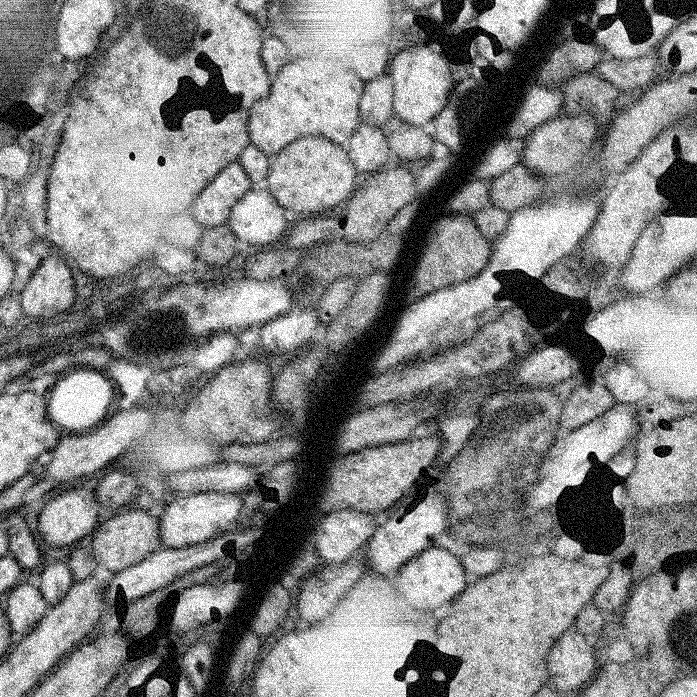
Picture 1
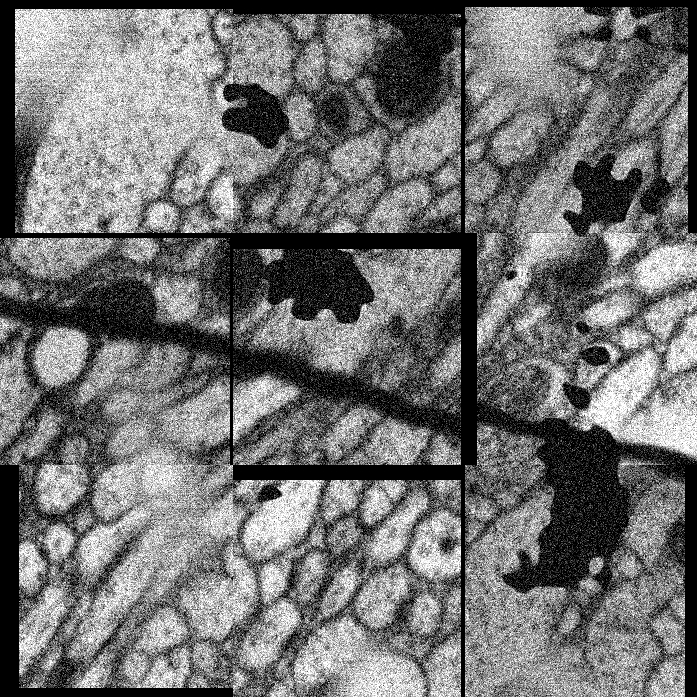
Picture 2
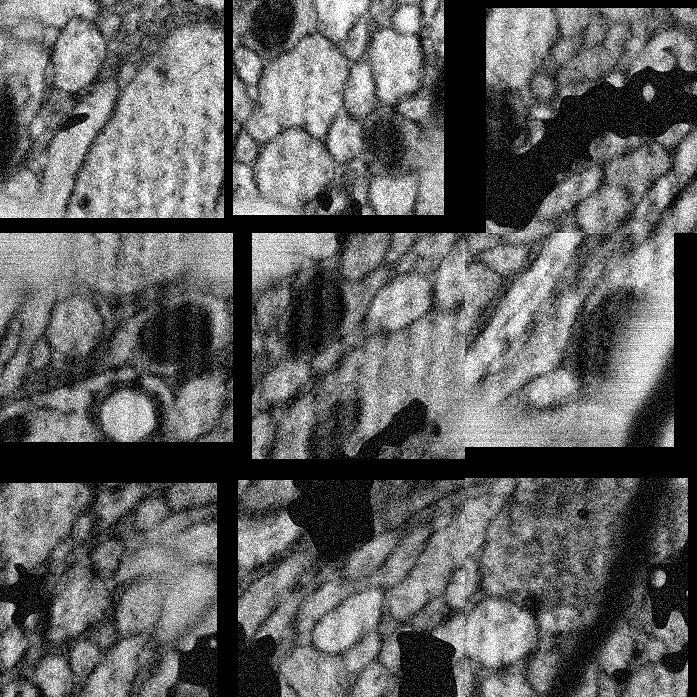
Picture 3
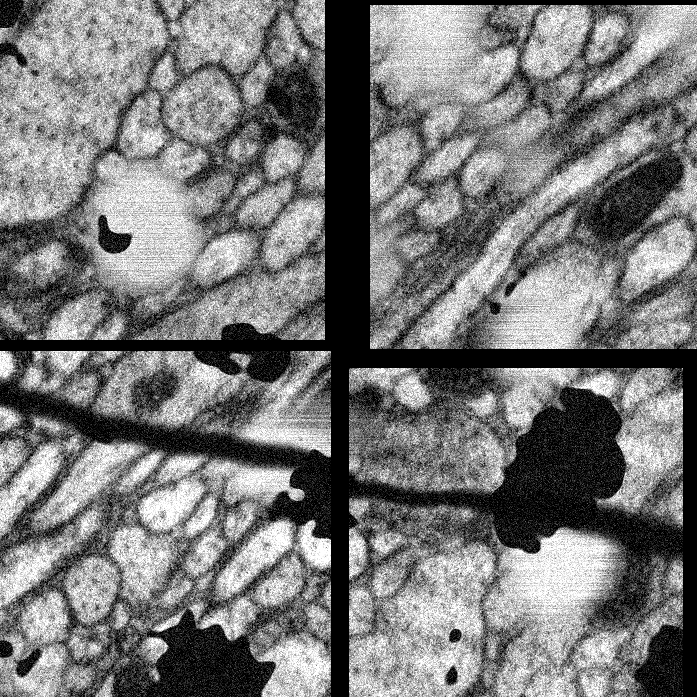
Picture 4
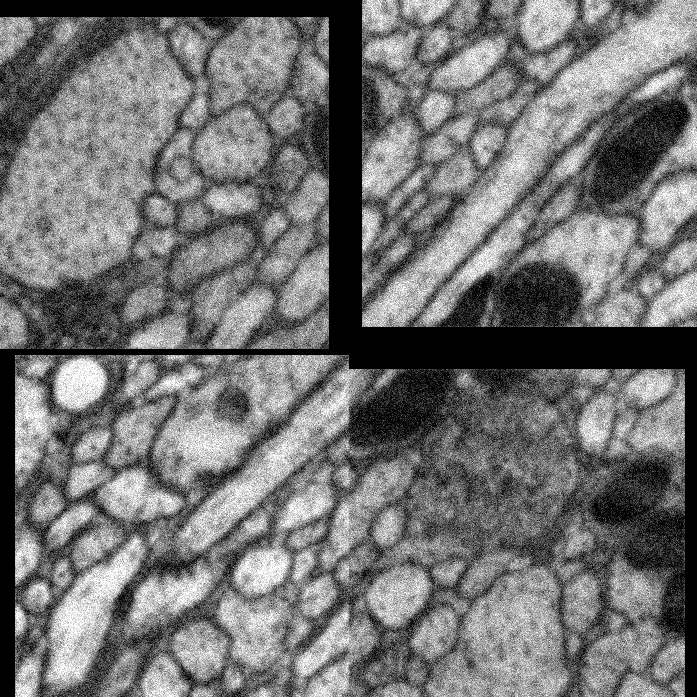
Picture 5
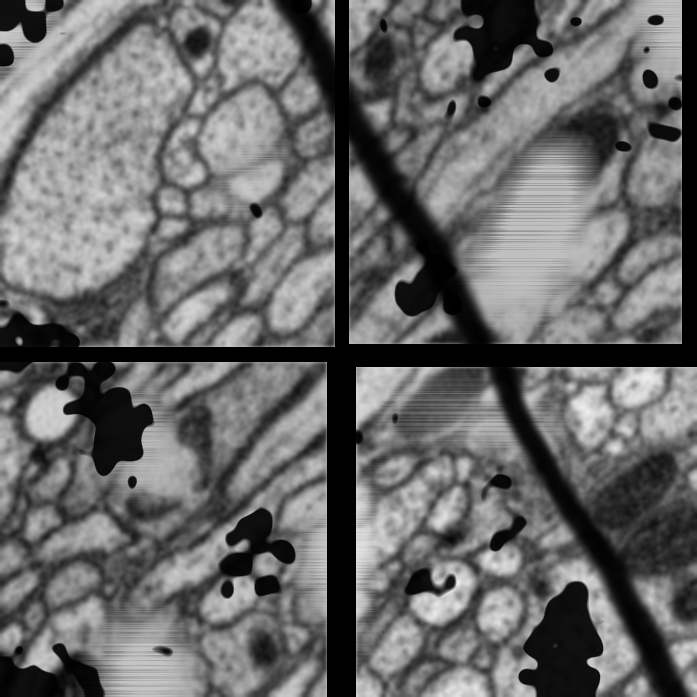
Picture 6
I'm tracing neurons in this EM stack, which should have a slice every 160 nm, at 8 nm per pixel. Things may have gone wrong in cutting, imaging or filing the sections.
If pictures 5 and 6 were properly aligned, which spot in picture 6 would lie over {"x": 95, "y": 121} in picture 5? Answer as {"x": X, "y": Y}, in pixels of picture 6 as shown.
{"x": 95, "y": 114}

